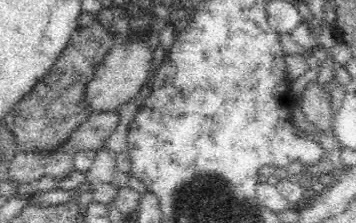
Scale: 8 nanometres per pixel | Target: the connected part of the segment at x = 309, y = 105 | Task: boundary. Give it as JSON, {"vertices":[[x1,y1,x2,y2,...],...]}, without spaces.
{"vertices":[[316,81,310,82,304,88,300,102,304,115,323,132,329,132,333,111,326,86]]}

